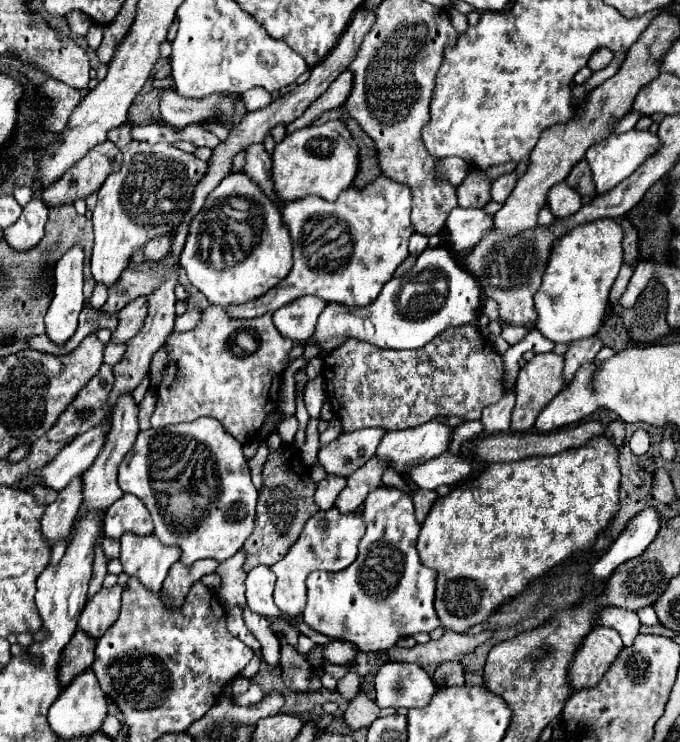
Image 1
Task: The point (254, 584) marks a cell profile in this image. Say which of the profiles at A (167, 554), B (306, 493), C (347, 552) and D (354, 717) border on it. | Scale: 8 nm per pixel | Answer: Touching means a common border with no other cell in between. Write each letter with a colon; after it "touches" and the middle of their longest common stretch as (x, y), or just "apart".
A: apart
B: touches (257, 566)
C: touches (273, 592)
D: apart

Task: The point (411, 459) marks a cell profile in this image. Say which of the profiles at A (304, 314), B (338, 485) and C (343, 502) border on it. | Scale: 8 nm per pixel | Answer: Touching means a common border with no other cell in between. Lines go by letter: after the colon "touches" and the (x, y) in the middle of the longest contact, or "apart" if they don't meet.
A: apart
B: apart
C: touches (382, 459)

